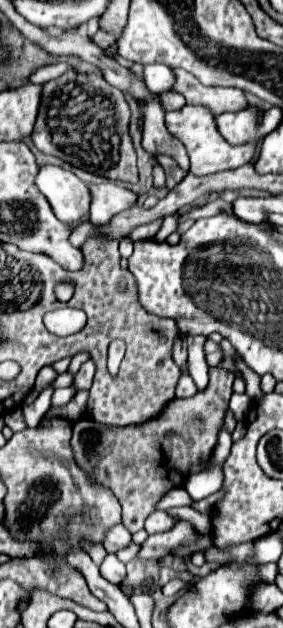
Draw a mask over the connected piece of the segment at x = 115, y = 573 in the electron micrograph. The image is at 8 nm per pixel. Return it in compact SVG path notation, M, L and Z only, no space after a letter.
M108 555L104 563L100 565L100 573L108 581L124 581L126 579L126 567L116 555Z

